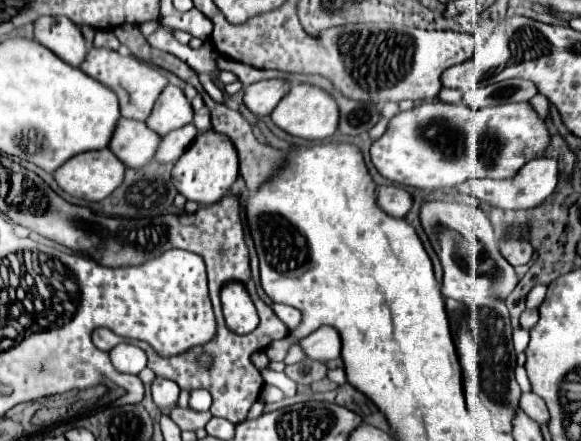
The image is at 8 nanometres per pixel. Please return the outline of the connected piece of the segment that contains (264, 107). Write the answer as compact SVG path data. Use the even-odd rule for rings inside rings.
M281 79L259 81L259 83L253 83L253 85L245 87L243 103L257 117L271 115L271 111L275 109L275 105L281 101L281 97L289 89L291 89L289 81L281 81Z

